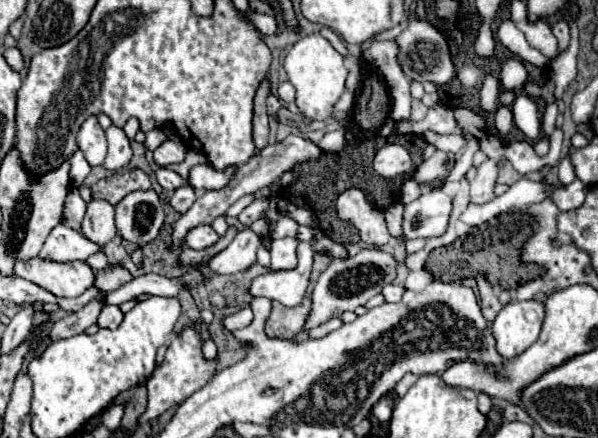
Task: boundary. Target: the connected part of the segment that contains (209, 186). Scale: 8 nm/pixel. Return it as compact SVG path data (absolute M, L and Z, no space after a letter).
M203 164L203 166L191 168L189 184L195 190L221 190L227 186L231 176L233 176L233 168L227 172L217 172L209 164Z

